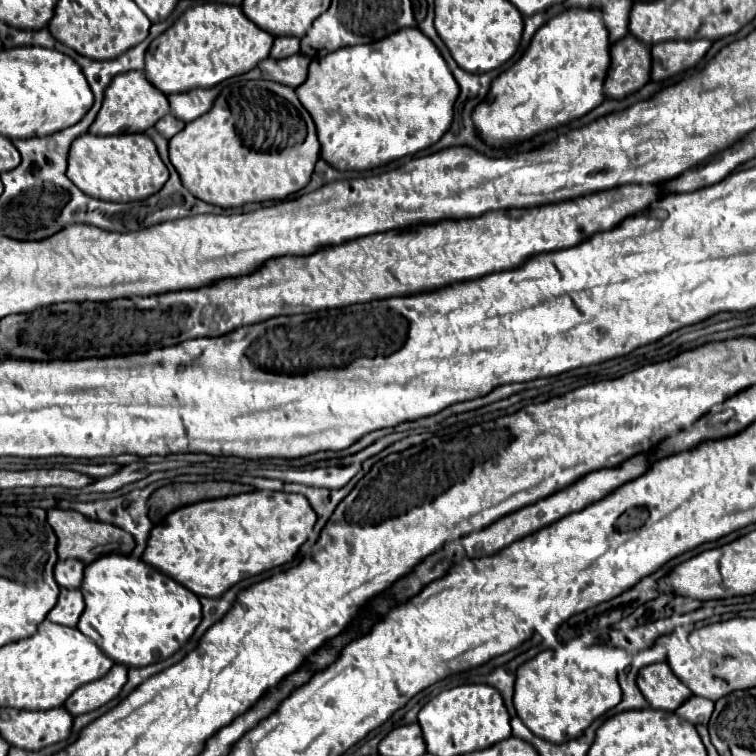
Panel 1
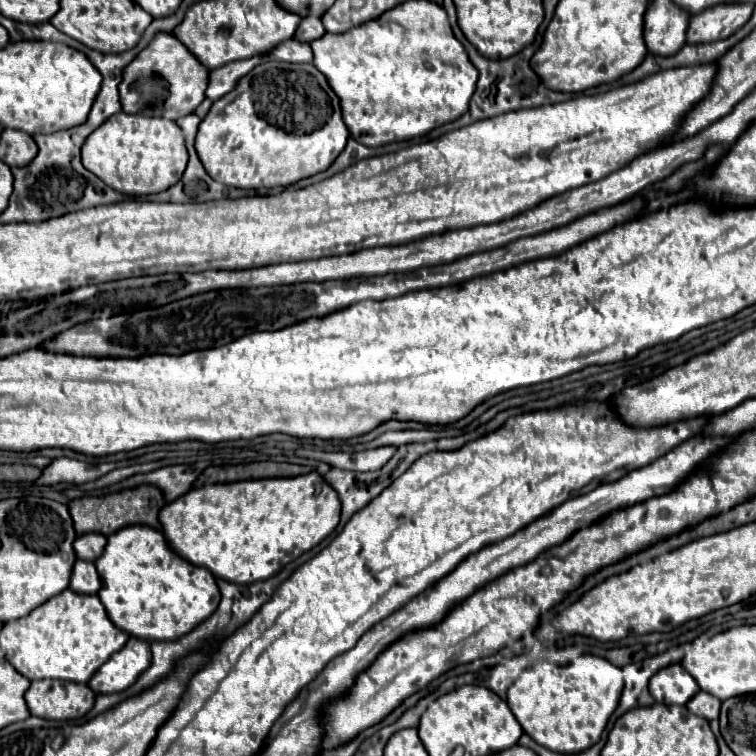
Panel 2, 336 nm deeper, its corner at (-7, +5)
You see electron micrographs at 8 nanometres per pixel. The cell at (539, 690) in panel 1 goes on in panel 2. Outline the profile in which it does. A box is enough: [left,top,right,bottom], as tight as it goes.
[508,655,622,753]

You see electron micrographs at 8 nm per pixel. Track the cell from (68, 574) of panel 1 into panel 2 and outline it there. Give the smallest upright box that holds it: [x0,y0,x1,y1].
[74,533,106,561]

